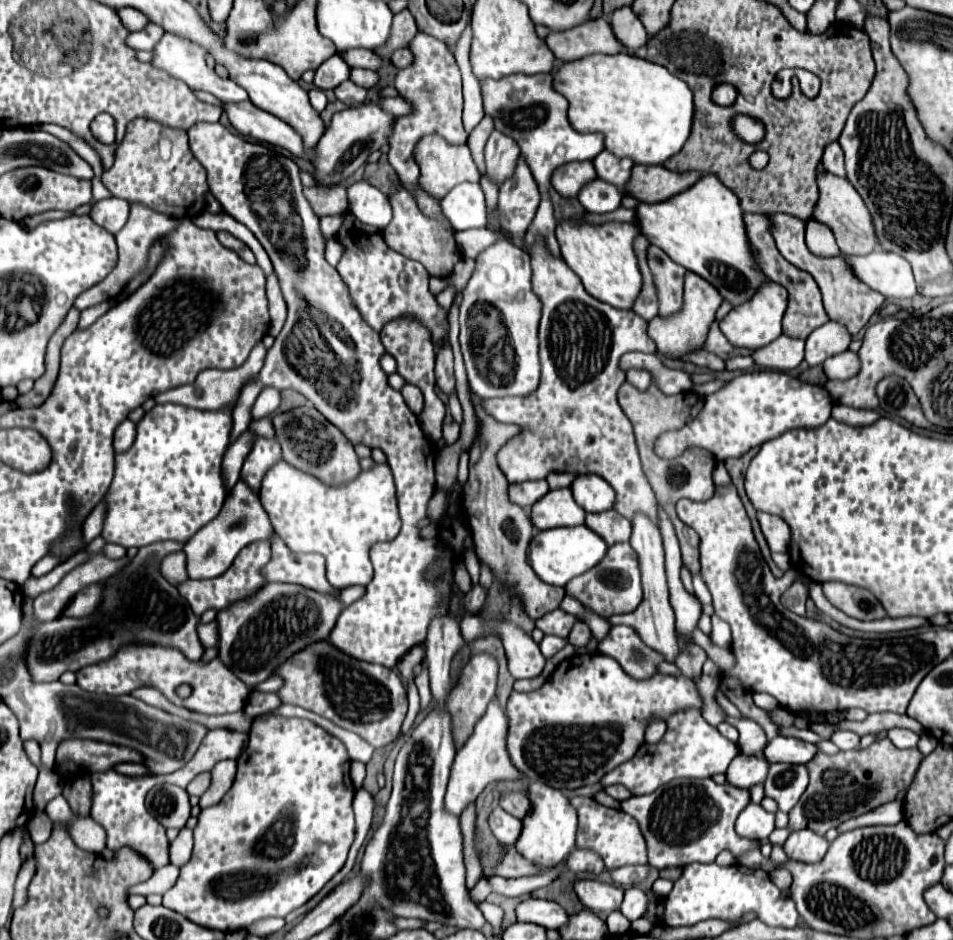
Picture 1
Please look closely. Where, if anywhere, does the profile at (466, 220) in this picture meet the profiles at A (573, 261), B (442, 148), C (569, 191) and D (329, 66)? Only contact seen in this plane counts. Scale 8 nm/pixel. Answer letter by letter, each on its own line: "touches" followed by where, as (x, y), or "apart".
A: apart
B: touches (459, 184)
C: apart
D: apart

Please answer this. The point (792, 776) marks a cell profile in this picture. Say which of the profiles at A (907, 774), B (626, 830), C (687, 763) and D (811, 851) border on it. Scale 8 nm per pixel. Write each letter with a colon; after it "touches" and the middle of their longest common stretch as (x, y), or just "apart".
A: touches (803, 792)
B: apart
C: apart
D: apart

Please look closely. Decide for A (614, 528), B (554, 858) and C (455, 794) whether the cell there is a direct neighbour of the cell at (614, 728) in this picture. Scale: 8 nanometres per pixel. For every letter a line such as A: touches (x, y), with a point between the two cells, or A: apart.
A: apart
B: touches (549, 785)
C: touches (507, 748)

